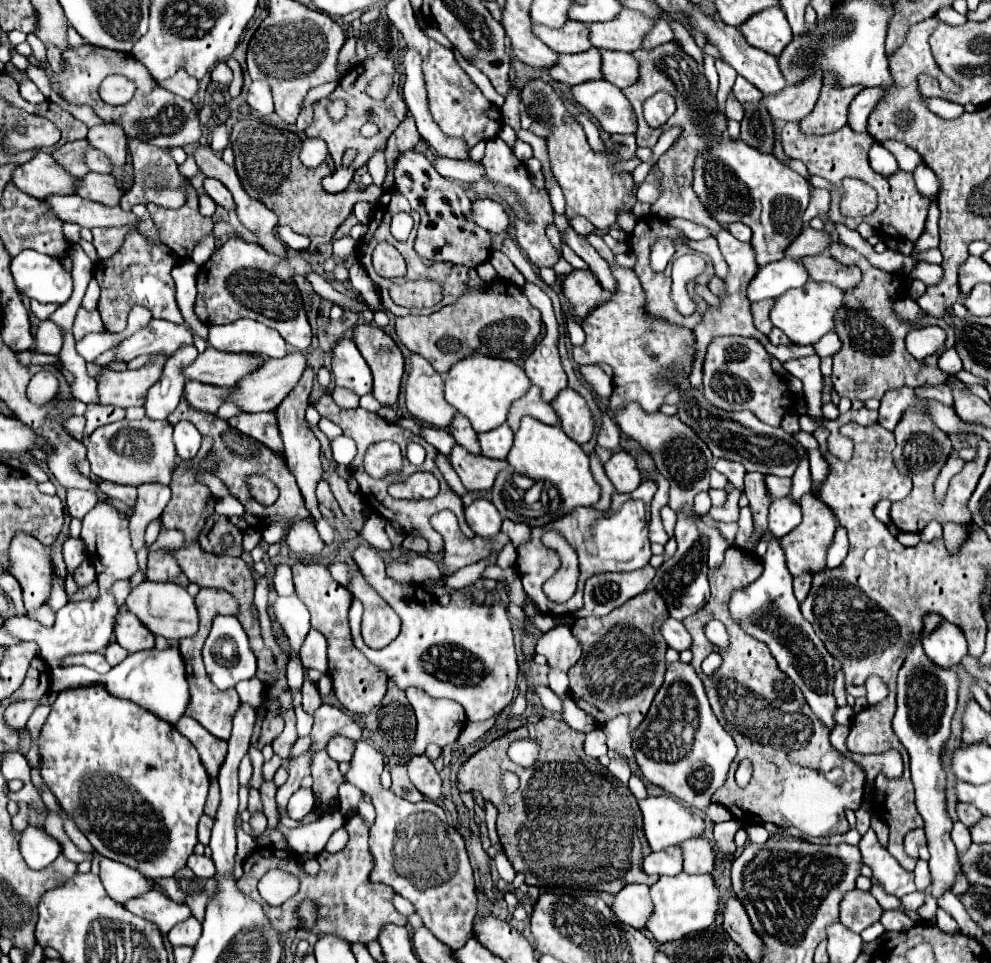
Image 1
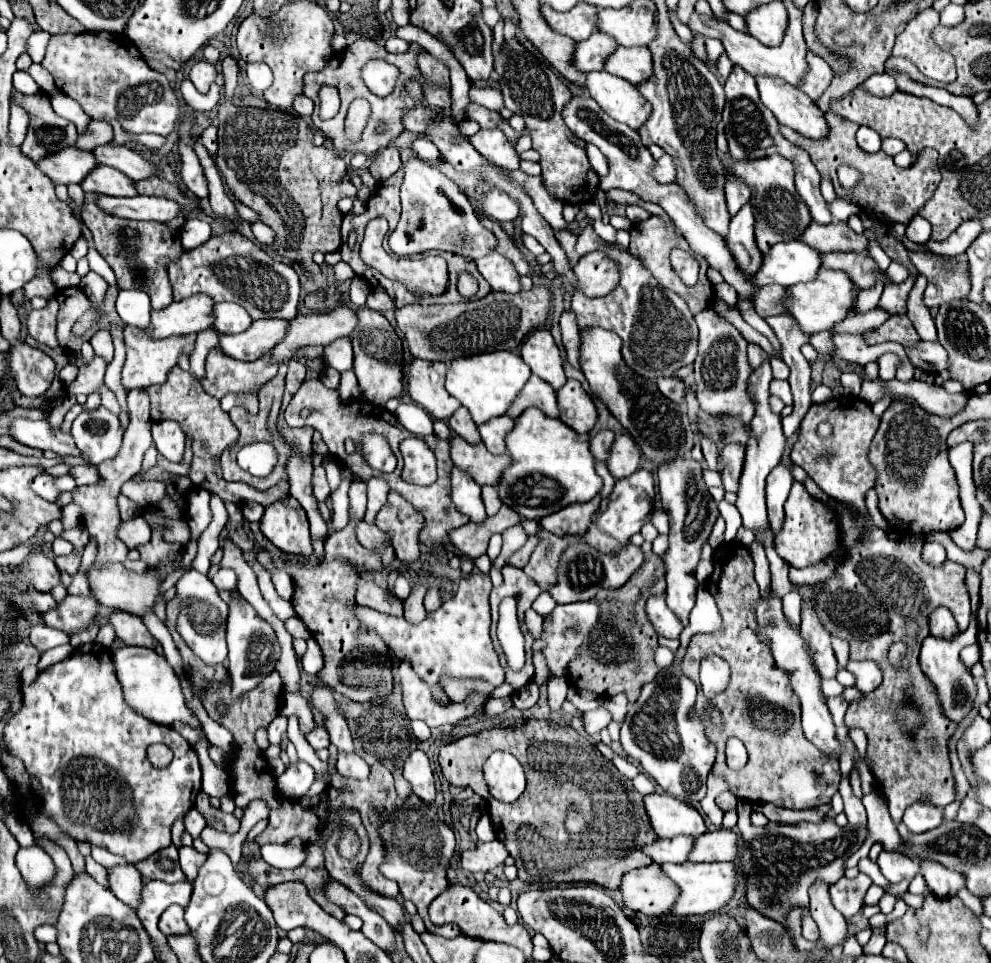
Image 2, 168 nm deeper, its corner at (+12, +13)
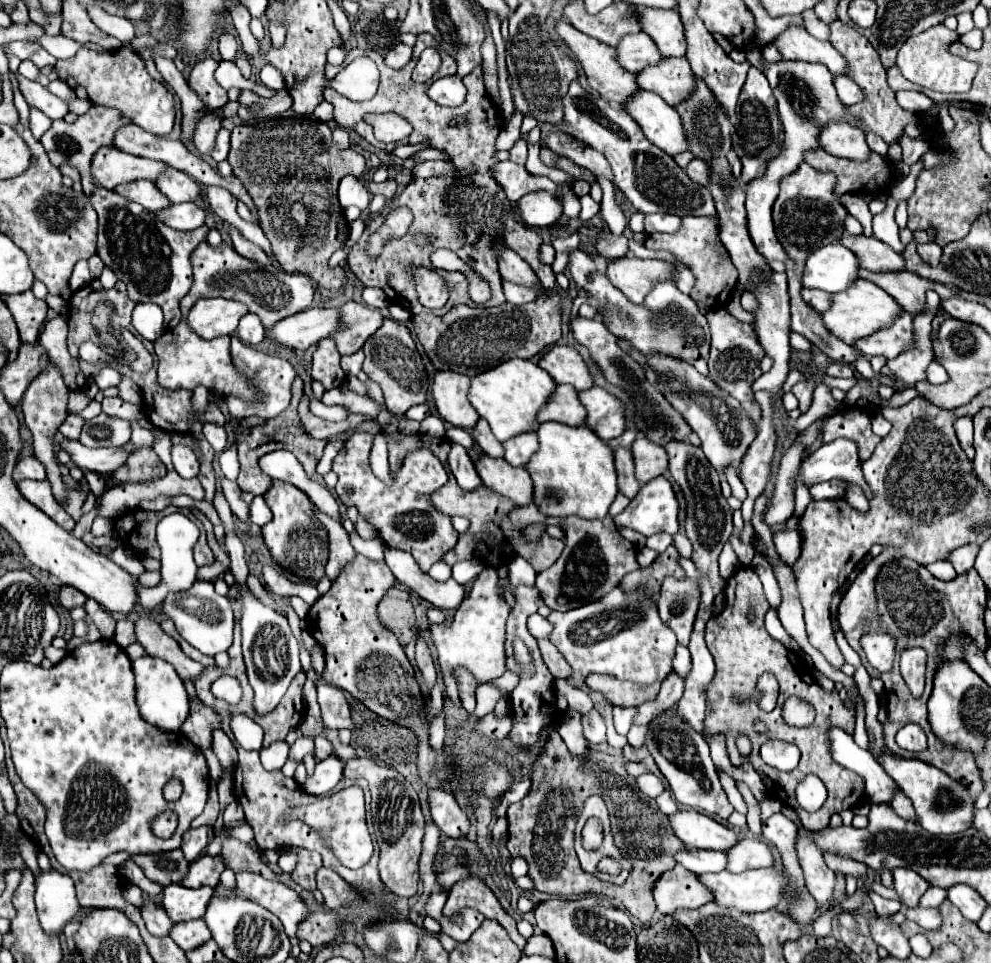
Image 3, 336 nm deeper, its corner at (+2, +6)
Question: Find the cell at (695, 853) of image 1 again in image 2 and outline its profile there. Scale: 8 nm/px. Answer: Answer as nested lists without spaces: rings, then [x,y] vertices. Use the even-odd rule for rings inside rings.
[[[714,830],[696,838],[692,848],[692,862],[724,862],[736,860],[738,856],[738,836],[732,830]]]

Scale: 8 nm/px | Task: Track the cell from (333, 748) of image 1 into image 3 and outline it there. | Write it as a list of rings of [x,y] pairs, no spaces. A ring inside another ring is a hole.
[[[318,735],[318,737],[314,739],[314,743],[316,743],[316,757],[318,757],[320,761],[332,755],[332,751],[334,751],[334,749],[332,749],[332,743],[330,743],[326,737]]]

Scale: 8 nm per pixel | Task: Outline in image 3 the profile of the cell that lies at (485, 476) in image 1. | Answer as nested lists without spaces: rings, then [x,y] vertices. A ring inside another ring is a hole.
[[[480,453],[474,461],[484,485],[516,505],[532,503],[532,479],[524,467],[512,467],[504,459]]]

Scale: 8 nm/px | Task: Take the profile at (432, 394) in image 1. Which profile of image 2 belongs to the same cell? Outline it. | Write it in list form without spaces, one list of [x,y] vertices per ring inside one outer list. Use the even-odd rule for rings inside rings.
[[[414,360],[408,370],[408,394],[432,418],[448,420],[462,404],[444,388],[448,366],[444,362]]]

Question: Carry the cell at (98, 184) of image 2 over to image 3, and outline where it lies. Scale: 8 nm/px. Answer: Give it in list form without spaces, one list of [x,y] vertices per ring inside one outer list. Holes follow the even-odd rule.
[[[146,179],[122,183],[122,185],[114,187],[114,191],[130,201],[140,203],[148,211],[160,211],[160,209],[170,205],[170,201],[156,189],[156,185],[152,181],[146,181]]]

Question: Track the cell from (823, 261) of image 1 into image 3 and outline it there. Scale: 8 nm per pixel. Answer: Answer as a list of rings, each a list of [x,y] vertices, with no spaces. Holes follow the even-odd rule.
[[[860,269],[860,279],[872,281],[874,285],[882,287],[890,297],[894,297],[894,301],[910,313],[920,313],[926,305],[924,293],[928,289],[934,289],[942,299],[948,299],[952,295],[956,295],[948,285],[942,283],[934,283],[928,279],[922,279],[914,273],[908,271],[892,271],[892,273],[872,273],[866,269]]]

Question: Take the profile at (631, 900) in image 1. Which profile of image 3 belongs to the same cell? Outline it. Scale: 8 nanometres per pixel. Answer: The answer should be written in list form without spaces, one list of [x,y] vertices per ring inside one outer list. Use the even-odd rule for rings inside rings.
[[[676,865],[660,875],[654,883],[656,911],[662,915],[674,915],[674,911],[692,911],[712,901],[712,893],[702,887],[694,873]]]

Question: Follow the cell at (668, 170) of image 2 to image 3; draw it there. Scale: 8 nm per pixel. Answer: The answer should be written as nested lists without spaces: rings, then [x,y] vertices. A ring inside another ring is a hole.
[[[692,159],[692,161],[686,165],[684,171],[686,171],[686,175],[688,175],[694,183],[700,183],[700,185],[708,183],[710,169],[708,169],[708,165],[706,165],[704,161],[700,161],[700,159]]]

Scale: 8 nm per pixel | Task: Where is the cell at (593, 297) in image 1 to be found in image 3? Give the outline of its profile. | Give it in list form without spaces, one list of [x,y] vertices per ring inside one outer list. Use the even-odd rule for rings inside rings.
[[[622,257],[608,263],[606,277],[610,283],[620,289],[628,301],[642,303],[644,297],[650,293],[652,285],[670,279],[672,267],[658,259],[638,259],[638,257]]]

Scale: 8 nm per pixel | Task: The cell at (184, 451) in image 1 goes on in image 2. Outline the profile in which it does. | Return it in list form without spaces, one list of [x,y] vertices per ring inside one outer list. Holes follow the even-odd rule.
[[[154,422],[152,440],[158,452],[170,462],[182,462],[184,456],[184,430],[176,422]]]

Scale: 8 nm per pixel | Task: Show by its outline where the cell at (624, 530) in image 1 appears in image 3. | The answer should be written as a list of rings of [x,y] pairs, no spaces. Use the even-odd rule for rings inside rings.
[[[656,477],[656,479],[648,481],[646,485],[642,485],[638,495],[630,501],[630,505],[620,515],[614,517],[614,523],[618,529],[628,527],[628,529],[634,529],[636,533],[642,533],[646,537],[660,533],[660,531],[674,535],[678,531],[678,501],[672,491],[670,481],[666,477]]]

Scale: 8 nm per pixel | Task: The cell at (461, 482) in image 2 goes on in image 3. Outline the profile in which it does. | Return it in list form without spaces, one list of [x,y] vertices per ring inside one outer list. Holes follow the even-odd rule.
[[[452,443],[452,451],[448,455],[448,465],[450,465],[450,471],[462,489],[474,491],[474,489],[478,489],[478,485],[482,485],[482,479],[476,475],[474,463],[462,445]]]

